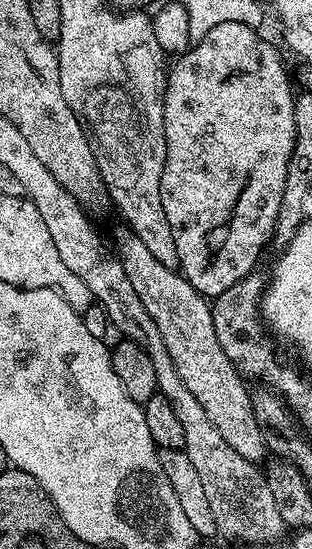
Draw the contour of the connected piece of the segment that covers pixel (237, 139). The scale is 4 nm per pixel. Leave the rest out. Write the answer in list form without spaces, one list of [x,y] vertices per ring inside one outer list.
[[[238,22],[215,24],[215,28],[211,28],[211,32],[207,32],[207,36],[194,41],[189,49],[174,61],[177,63],[174,66],[172,63],[168,67],[165,79],[165,143],[167,144],[167,160],[163,164],[163,176],[161,177],[163,216],[167,216],[167,224],[171,224],[171,236],[175,238],[177,266],[191,284],[191,288],[198,290],[206,300],[217,298],[223,293],[223,286],[215,286],[215,284],[225,284],[223,278],[229,278],[229,276],[203,274],[203,268],[205,268],[205,242],[203,242],[203,236],[215,224],[219,224],[223,218],[225,218],[225,224],[229,224],[229,218],[235,216],[235,210],[237,210],[237,204],[239,204],[239,200],[235,200],[235,196],[237,196],[237,192],[241,190],[245,178],[251,172],[259,172],[261,180],[265,180],[265,184],[269,184],[269,224],[276,231],[279,208],[283,204],[283,188],[287,180],[287,168],[291,160],[291,152],[295,146],[295,108],[293,107],[295,91],[293,91],[292,84],[289,83],[289,74],[285,71],[285,62],[281,59],[280,52],[267,39],[260,38],[257,33],[258,31],[254,27],[247,24],[239,24]]]

